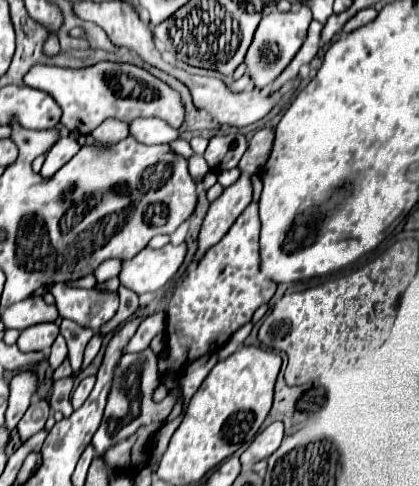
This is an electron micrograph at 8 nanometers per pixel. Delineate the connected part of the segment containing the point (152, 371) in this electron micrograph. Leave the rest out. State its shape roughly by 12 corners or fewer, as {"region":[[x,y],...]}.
{"region":[[125,354],[99,430],[95,456],[165,420],[183,396],[161,384],[157,354]]}

